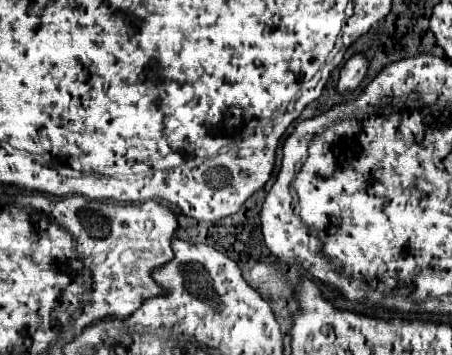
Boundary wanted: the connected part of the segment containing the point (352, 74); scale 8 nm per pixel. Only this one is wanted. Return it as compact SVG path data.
M355 54L341 70L341 76L339 76L339 82L337 82L337 92L343 94L343 96L347 92L353 92L361 84L361 80L363 80L363 76L367 72L367 64L369 62L367 62L365 56Z

